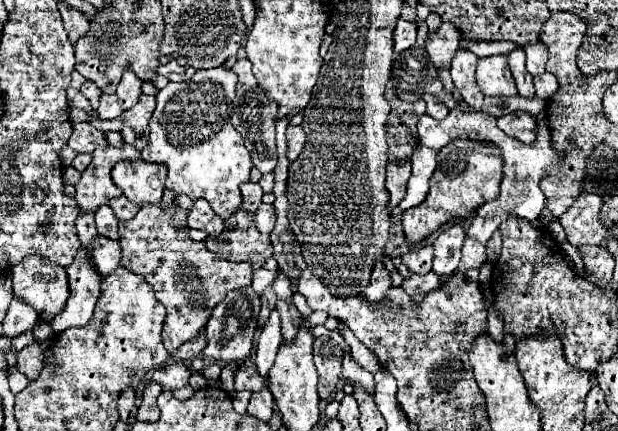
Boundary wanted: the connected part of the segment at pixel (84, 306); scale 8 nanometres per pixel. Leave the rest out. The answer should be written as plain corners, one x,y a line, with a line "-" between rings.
79,248
73,264
67,268
69,274
69,300
65,308
55,316
51,322
51,328
55,334
65,332
67,328
81,328
85,326
91,316
95,302
101,294
101,278
95,274
95,268
91,266
89,252
85,248

